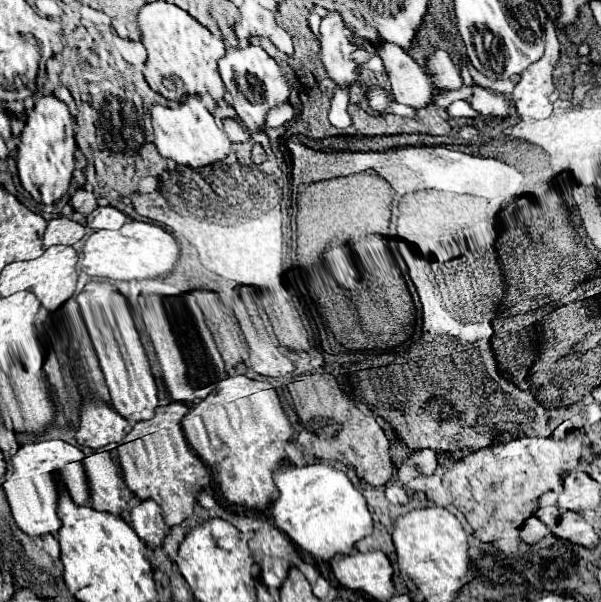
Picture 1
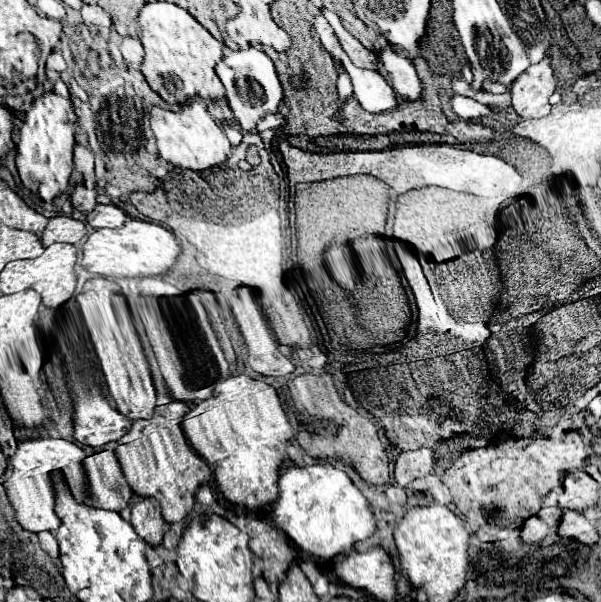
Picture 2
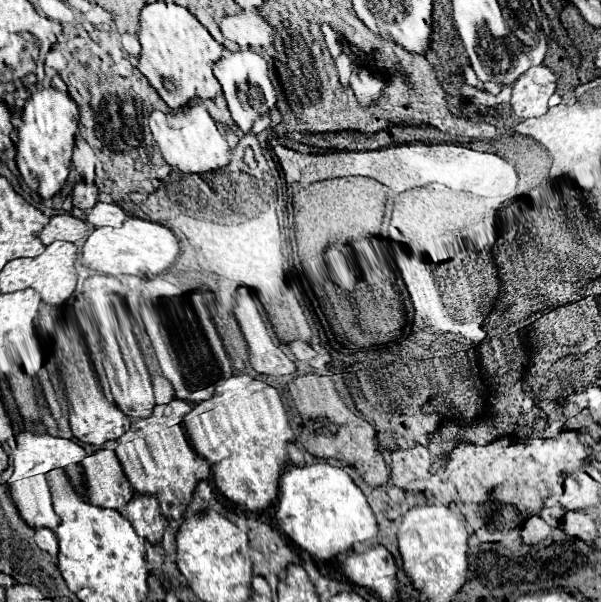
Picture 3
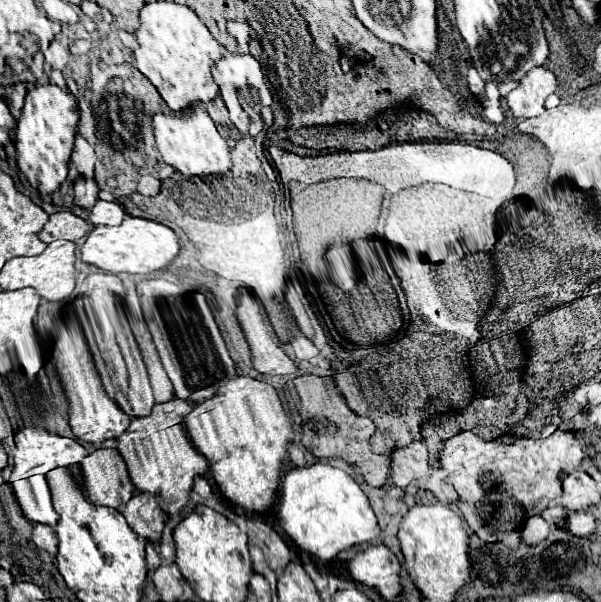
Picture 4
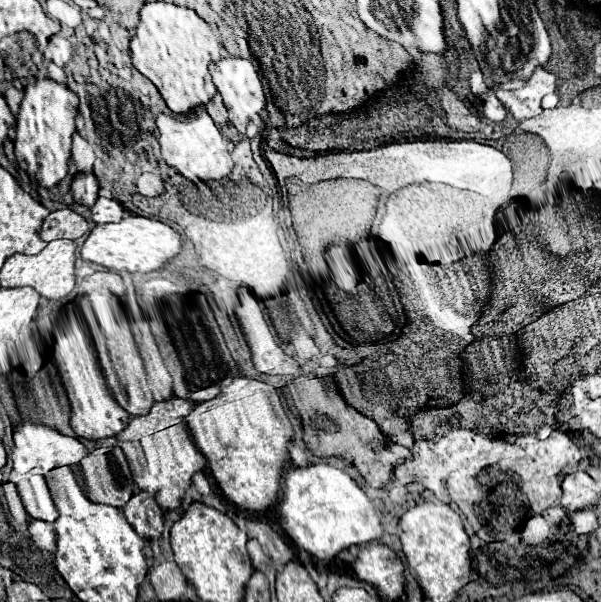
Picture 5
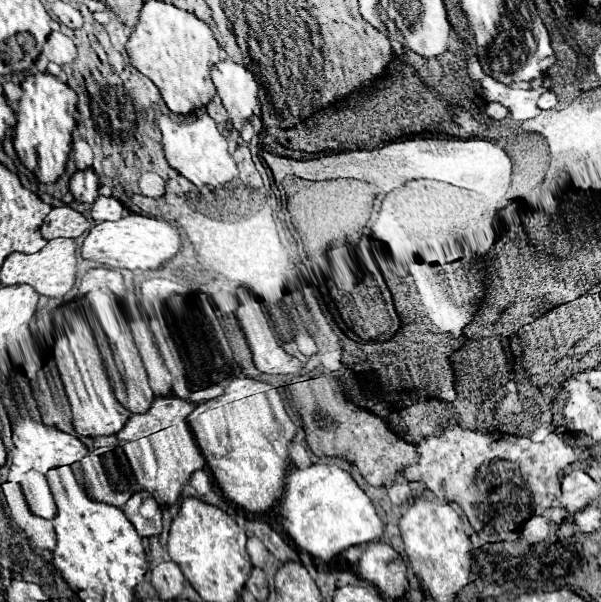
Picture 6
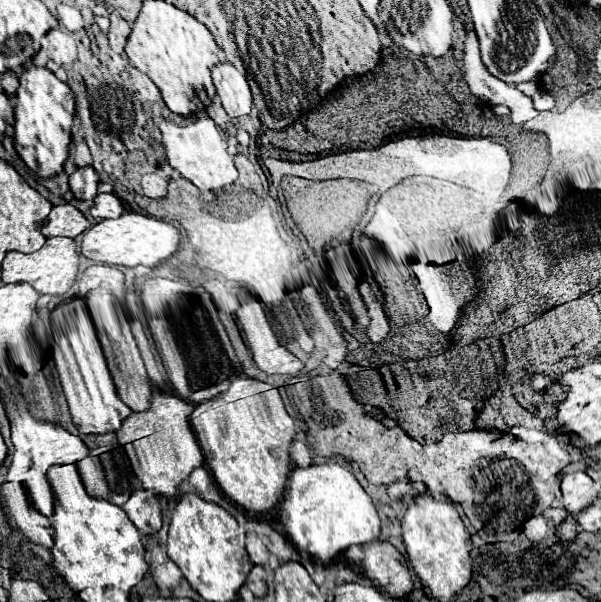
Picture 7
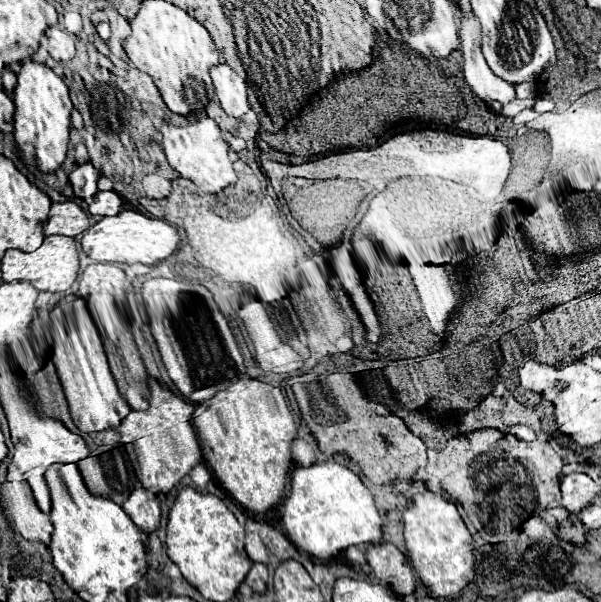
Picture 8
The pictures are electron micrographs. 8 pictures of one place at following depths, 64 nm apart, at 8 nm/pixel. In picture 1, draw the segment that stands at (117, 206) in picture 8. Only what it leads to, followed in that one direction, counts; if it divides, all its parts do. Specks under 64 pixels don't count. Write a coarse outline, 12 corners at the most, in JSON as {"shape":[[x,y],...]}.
{"shape":[[98,206],[86,220],[92,230],[120,230],[128,218]]}

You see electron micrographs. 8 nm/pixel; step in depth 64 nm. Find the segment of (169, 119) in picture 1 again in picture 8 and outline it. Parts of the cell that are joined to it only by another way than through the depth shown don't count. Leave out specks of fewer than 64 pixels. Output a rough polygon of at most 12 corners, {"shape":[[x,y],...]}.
{"shape":[[212,118],[162,124],[164,152],[182,178],[218,194],[236,184]]}

